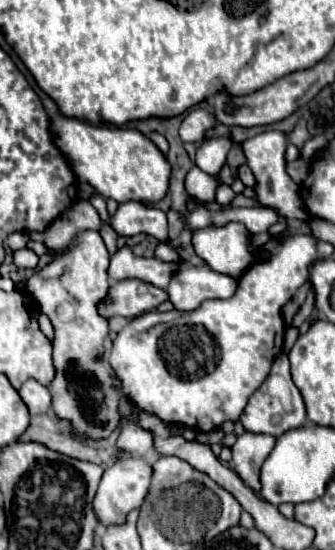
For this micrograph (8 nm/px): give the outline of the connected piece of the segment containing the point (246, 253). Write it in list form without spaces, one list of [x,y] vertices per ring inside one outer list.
[[[241,222],[193,230],[193,248],[215,272],[241,278],[255,262],[247,246],[247,228]]]

